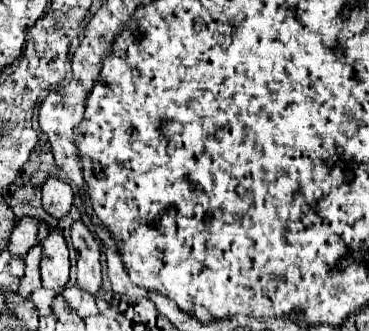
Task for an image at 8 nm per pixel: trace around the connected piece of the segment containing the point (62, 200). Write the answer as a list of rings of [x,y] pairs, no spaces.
[[[47,177],[47,181],[43,183],[43,209],[49,215],[61,219],[69,213],[71,205],[73,205],[73,191],[69,183],[57,177]]]

